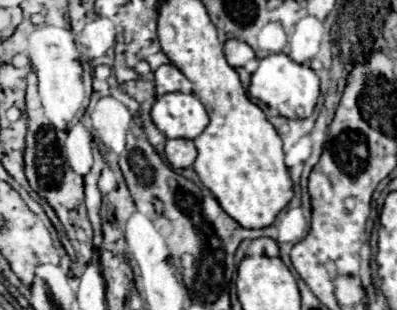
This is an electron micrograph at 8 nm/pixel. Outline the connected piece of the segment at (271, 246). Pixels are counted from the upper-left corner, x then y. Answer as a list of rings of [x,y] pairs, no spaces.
[[[255,238],[255,240],[251,242],[249,254],[251,254],[251,256],[259,256],[259,254],[279,256],[279,244],[277,244],[273,238]]]

